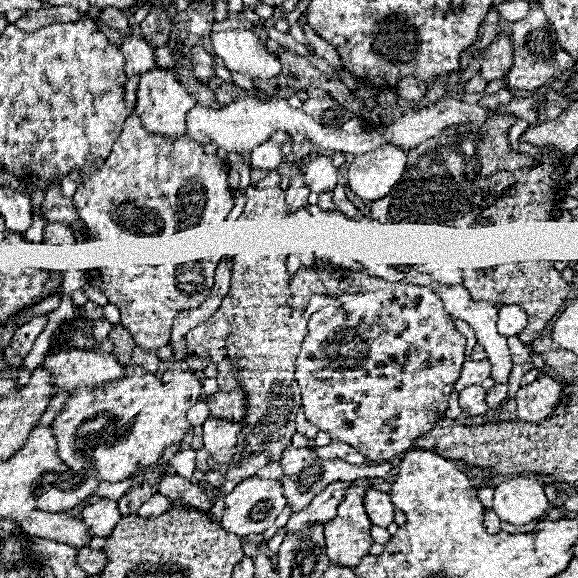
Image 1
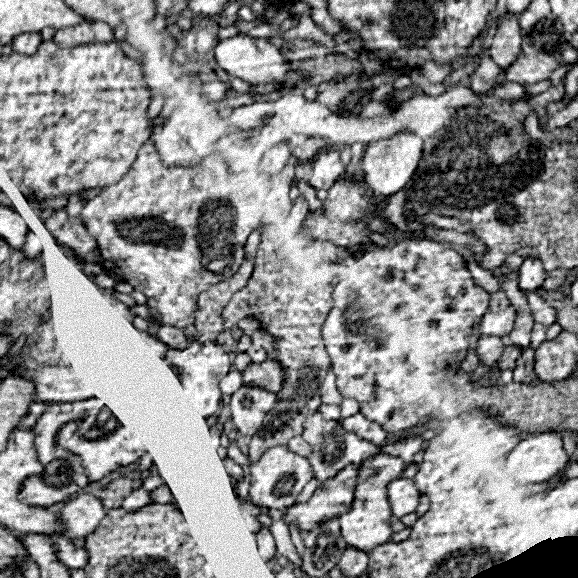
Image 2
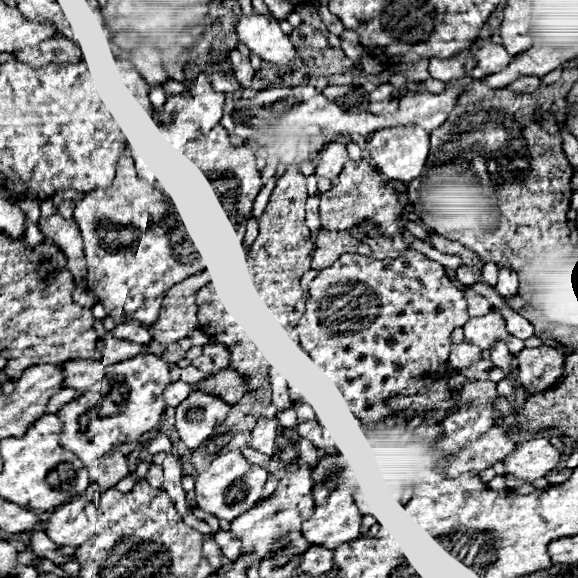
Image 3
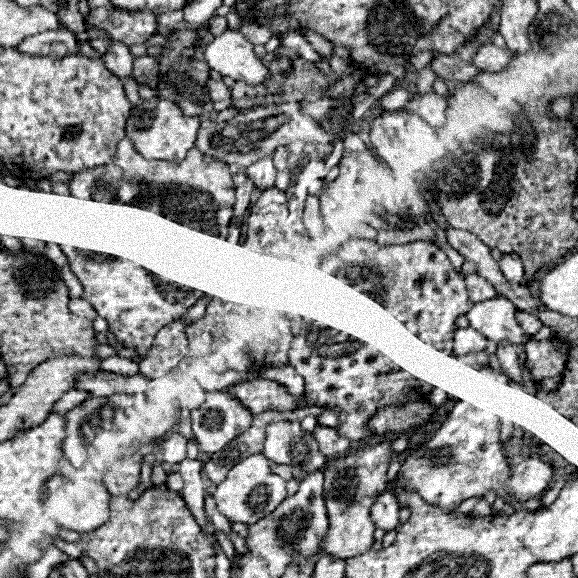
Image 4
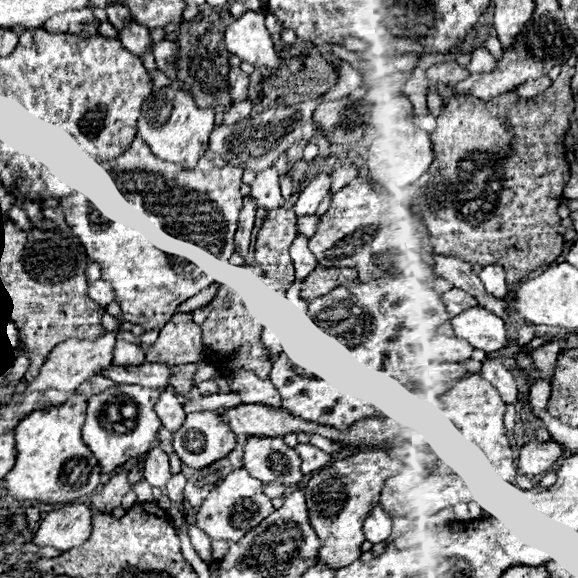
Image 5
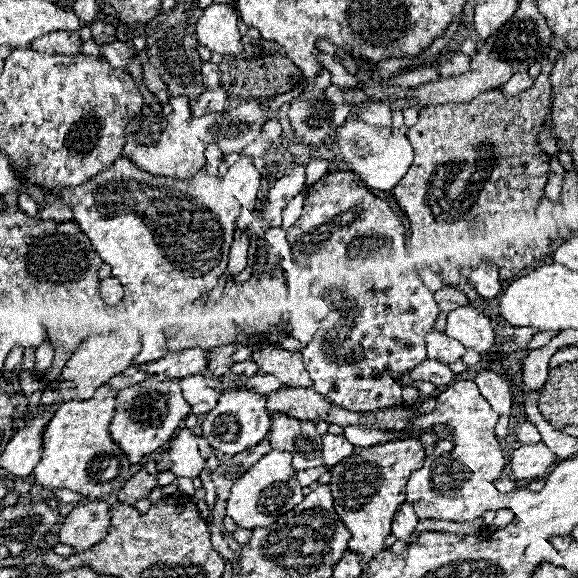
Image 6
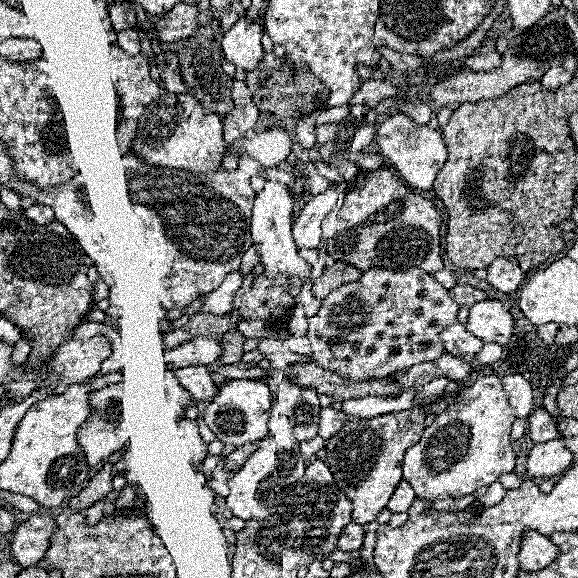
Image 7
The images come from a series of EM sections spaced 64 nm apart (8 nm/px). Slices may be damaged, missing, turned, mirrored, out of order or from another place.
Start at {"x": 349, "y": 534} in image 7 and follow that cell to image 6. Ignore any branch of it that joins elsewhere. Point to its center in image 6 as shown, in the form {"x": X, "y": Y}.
{"x": 351, "y": 568}

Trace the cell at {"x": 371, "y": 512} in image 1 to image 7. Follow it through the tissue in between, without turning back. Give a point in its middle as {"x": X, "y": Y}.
{"x": 404, "y": 496}

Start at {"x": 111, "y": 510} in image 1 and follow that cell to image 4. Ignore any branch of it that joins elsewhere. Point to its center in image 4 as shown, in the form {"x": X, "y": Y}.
{"x": 85, "y": 510}

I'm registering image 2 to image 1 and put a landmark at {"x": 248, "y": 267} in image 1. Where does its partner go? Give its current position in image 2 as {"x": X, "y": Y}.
{"x": 274, "y": 247}

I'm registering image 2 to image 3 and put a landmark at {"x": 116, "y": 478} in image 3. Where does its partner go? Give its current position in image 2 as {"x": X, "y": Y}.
{"x": 120, "y": 496}

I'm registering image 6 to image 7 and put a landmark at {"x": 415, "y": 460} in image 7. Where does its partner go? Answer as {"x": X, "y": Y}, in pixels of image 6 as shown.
{"x": 417, "y": 487}

